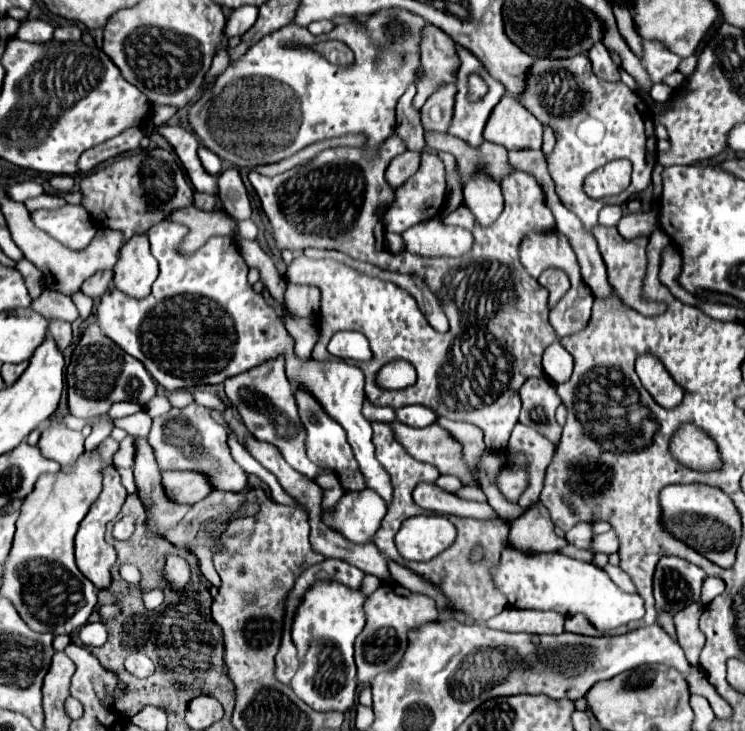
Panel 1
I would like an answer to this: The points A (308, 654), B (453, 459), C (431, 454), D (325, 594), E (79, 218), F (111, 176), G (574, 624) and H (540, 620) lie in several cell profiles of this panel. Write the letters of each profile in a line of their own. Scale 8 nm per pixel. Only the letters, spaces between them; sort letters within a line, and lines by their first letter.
A D
B C
E
F
G
H

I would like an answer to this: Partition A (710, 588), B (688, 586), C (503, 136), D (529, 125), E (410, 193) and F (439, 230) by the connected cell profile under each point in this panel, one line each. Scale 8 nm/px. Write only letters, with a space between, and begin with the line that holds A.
A
B
C D
E
F

